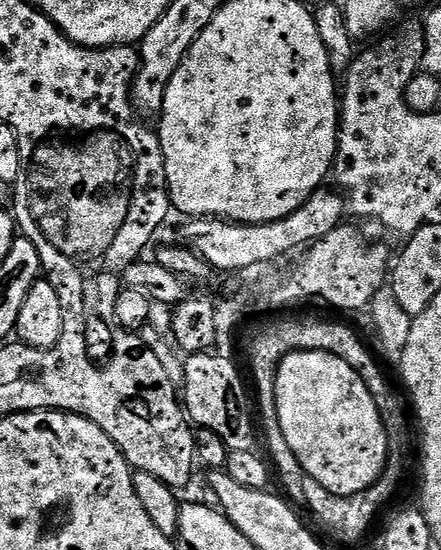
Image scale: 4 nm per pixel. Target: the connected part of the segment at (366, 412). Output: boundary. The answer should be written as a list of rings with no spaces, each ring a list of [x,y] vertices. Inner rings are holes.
[[[291,352],[276,371],[276,420],[286,434],[286,446],[294,450],[304,475],[314,478],[330,494],[356,496],[379,482],[388,467],[390,434],[384,428],[380,408],[359,372],[329,352]]]

